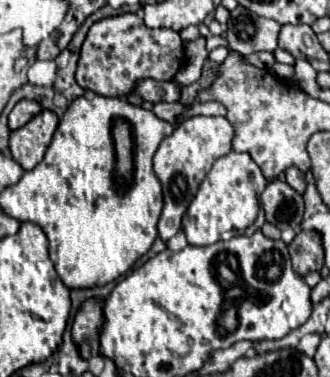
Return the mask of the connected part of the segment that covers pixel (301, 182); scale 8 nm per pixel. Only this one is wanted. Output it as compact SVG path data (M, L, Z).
M291 167L291 169L287 169L287 171L285 171L285 177L287 177L287 183L289 183L289 187L291 187L291 189L295 189L299 195L303 195L303 193L305 193L307 183L305 183L305 175L303 175L303 171L299 171L299 169Z

